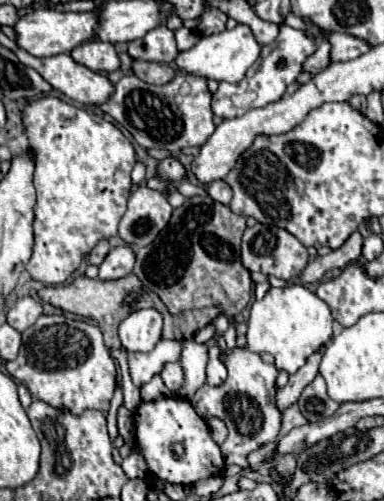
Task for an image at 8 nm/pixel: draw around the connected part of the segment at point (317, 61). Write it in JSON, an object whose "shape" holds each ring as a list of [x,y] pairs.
{"shape":[[[321,40],[319,42],[319,46],[317,46],[317,50],[305,60],[305,64],[303,64],[303,72],[307,72],[307,74],[317,74],[317,72],[321,72],[323,68],[327,68],[327,64],[329,64],[329,42],[327,40]]]}

